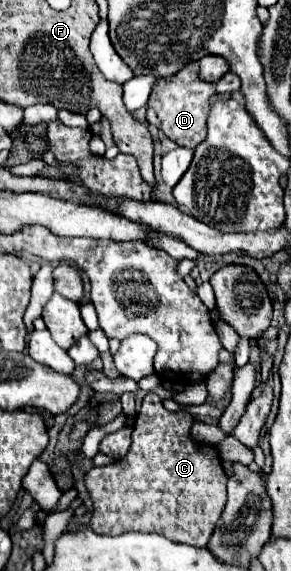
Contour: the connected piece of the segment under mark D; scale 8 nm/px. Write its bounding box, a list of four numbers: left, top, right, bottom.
[147,61,215,147]

